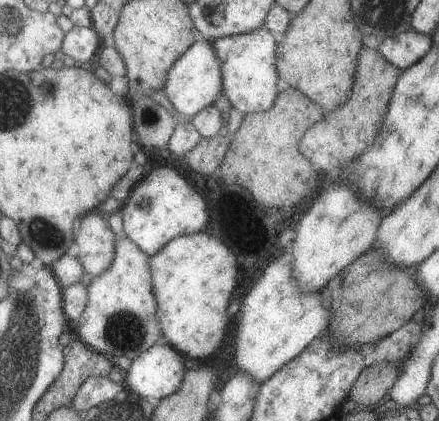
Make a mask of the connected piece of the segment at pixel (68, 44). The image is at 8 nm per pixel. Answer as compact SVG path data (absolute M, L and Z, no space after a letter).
M92 25L91 27L75 26L65 33L62 43L64 55L69 55L71 59L80 65L89 62L89 59L95 55L95 51L101 49L101 37Z

